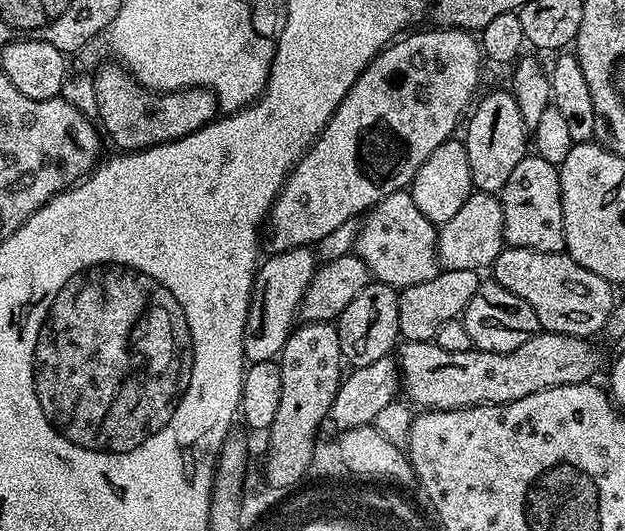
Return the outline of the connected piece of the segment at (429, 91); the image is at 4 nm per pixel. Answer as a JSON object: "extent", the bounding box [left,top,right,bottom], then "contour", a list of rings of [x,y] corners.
{"extent":[264,27,484,251],"contour":[[[450,27],[433,29],[410,36],[405,35],[392,42],[370,62],[368,68],[356,80],[356,84],[352,84],[348,96],[344,96],[344,100],[340,100],[336,112],[328,120],[326,127],[318,133],[318,137],[310,143],[305,153],[299,157],[297,165],[290,171],[290,175],[286,177],[286,182],[282,185],[281,192],[278,193],[276,200],[272,204],[270,213],[264,223],[264,242],[265,245],[267,242],[271,246],[269,248],[271,251],[291,250],[301,246],[313,247],[320,240],[324,240],[324,236],[328,236],[328,232],[333,232],[335,228],[340,228],[340,224],[365,215],[367,211],[377,206],[380,200],[384,200],[384,196],[392,196],[392,192],[407,189],[410,181],[416,176],[420,164],[424,164],[424,160],[428,160],[428,156],[432,156],[432,152],[436,152],[436,148],[440,148],[440,144],[444,144],[450,138],[455,137],[456,131],[454,129],[457,128],[458,121],[460,121],[460,126],[463,119],[467,117],[476,95],[479,93],[478,81],[482,78],[480,68],[482,62],[484,63],[484,56],[481,52],[481,45],[473,33]]]}

